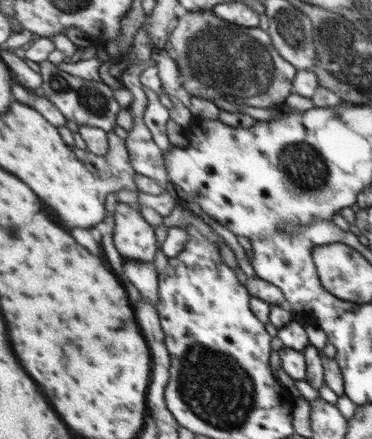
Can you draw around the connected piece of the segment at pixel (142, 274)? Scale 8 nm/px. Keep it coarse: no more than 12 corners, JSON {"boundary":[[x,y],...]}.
{"boundary":[[122,257],[125,276],[156,306],[159,277],[153,261]]}

